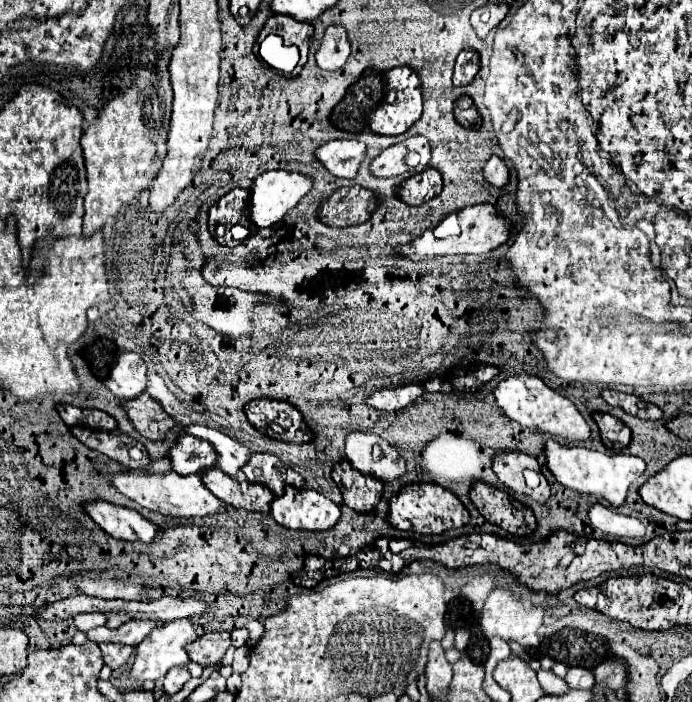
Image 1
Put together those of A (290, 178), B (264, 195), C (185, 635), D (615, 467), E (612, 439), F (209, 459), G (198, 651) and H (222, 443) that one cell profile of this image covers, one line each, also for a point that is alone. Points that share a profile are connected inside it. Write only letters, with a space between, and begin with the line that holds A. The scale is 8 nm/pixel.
A B
C
D
E
F
G
H

